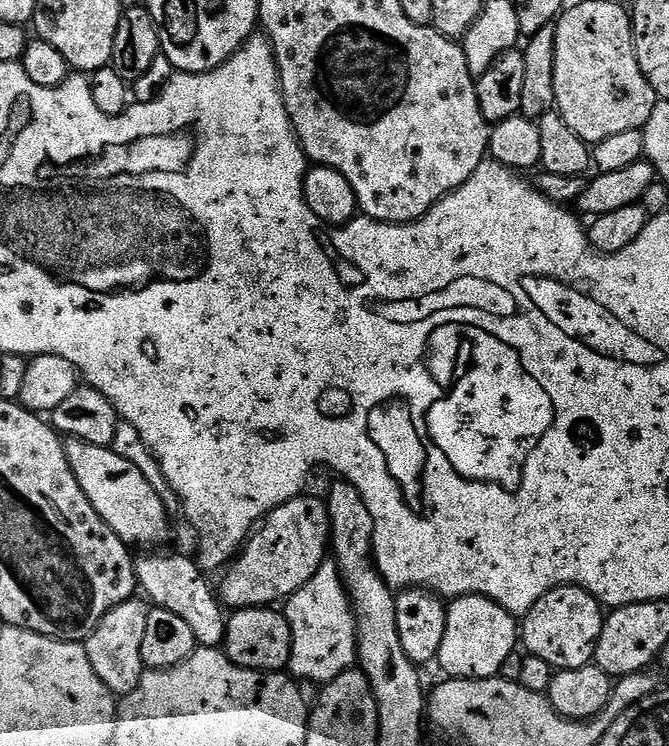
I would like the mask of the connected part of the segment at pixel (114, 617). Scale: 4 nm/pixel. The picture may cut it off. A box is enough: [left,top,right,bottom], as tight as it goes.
[83,598,149,698]

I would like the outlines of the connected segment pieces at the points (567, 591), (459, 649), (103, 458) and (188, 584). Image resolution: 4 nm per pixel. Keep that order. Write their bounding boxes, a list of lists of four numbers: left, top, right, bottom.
[[523,588,605,670],[438,596,518,680],[64,438,172,546],[135,556,228,650]]

